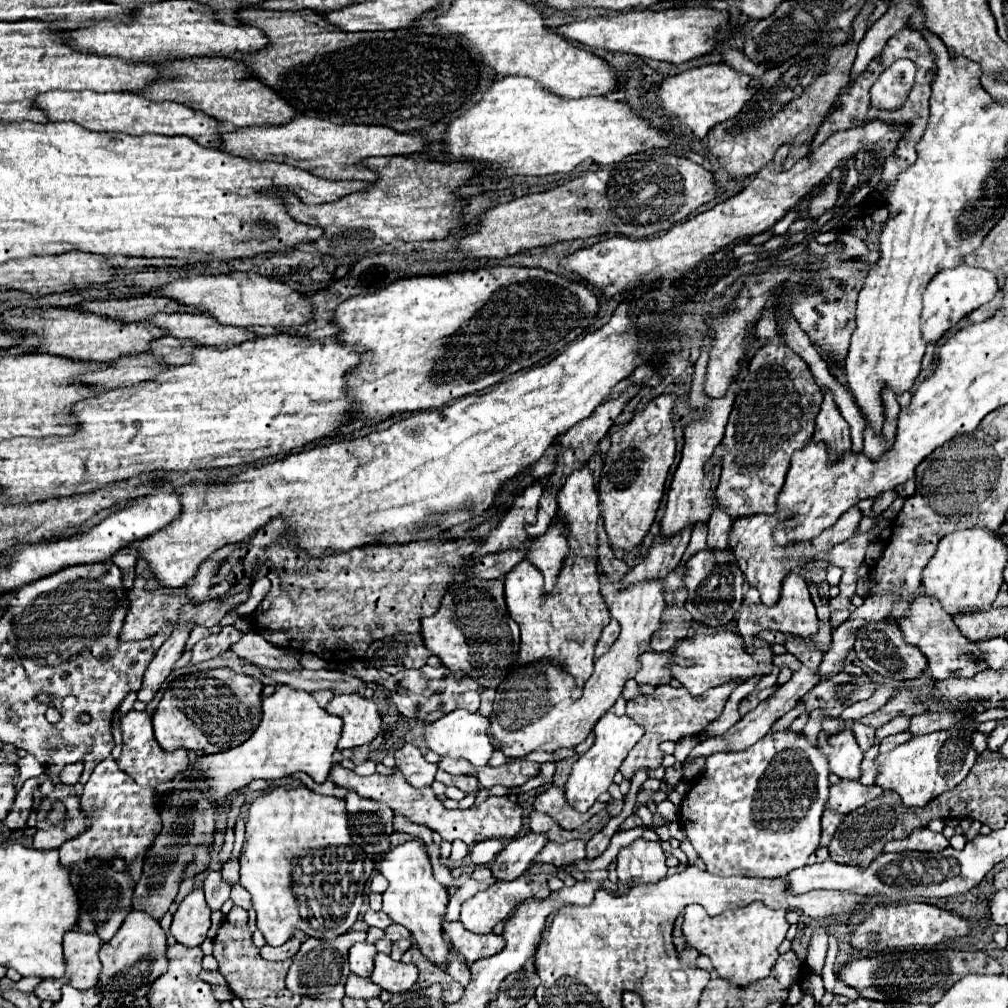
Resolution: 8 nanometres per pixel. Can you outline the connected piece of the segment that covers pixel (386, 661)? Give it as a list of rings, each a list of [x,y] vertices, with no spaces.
[[[412,633],[374,641],[366,651],[366,661],[376,669],[394,675],[404,669],[420,669],[430,655],[432,653],[426,649],[422,635]]]

